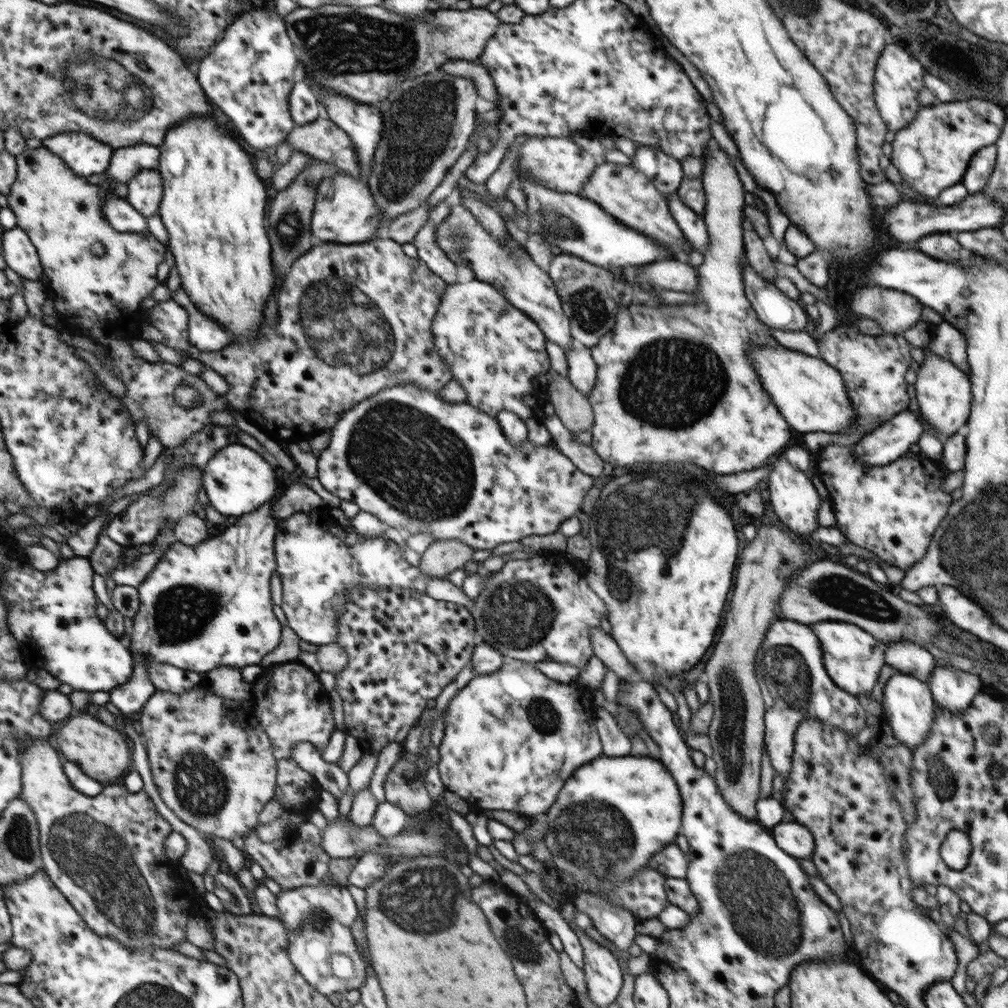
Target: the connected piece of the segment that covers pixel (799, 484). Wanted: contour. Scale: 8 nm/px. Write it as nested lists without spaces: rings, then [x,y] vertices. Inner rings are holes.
[[[779,453],[768,464],[772,466],[772,471],[767,479],[767,488],[770,491],[768,496],[769,508],[776,513],[779,520],[786,524],[793,534],[808,540],[819,526],[818,513],[821,498],[816,487],[812,484],[812,480],[806,476],[806,473],[790,464],[782,453]]]

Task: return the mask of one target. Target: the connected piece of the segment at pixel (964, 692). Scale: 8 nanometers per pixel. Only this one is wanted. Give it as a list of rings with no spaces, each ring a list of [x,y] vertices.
[[[947,664],[936,665],[927,683],[935,702],[952,714],[961,713],[970,706],[983,685],[979,675],[963,672]]]

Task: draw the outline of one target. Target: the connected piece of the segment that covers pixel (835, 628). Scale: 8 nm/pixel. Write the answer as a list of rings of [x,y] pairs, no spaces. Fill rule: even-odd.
[[[822,621],[810,625],[818,637],[822,660],[828,676],[842,689],[856,698],[870,695],[885,664],[883,645],[859,626],[842,621]]]

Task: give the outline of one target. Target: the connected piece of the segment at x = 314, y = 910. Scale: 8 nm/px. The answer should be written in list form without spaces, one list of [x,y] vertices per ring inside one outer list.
[[[330,883],[282,890],[277,895],[277,909],[276,920],[289,932],[286,954],[316,990],[328,997],[361,987],[366,980],[365,964],[351,931],[359,915],[358,906],[346,885]]]

